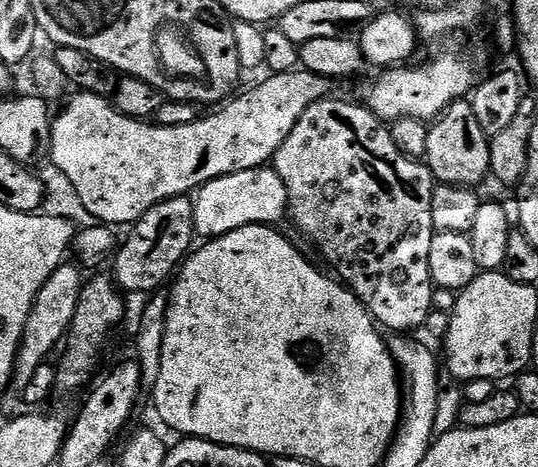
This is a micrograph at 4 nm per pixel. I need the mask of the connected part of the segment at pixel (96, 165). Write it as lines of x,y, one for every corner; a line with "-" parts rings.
295,69
278,74
270,73
267,74
266,77
267,79
264,80
263,83
256,84
247,95
240,96
241,94
239,94
237,97
231,98
229,102
221,108
223,111
220,112
219,115
210,115
207,119
206,116
199,117
195,123
176,125
175,127
159,127
150,121
129,119
114,106
109,98
103,97
98,93
95,93
95,95
78,95
59,113
59,115
57,112
57,114
53,116
50,124
48,156
50,155
51,161
54,162
55,169
70,182
70,187
74,190
75,197
82,202
83,209
94,218
91,220
97,221
102,225
119,225
118,223
133,225
144,217
144,213
148,213
148,209
152,209
156,204
162,203
166,199
189,196
191,193
198,191
206,182
210,182
214,178
220,178
222,175
234,174
237,171
248,170
253,167
267,166
267,164
273,160
274,154
280,149
280,145
290,136
292,129
298,124
303,113
307,111
317,99
325,99
331,94
331,80
320,77
319,75
313,75
310,71
305,69

